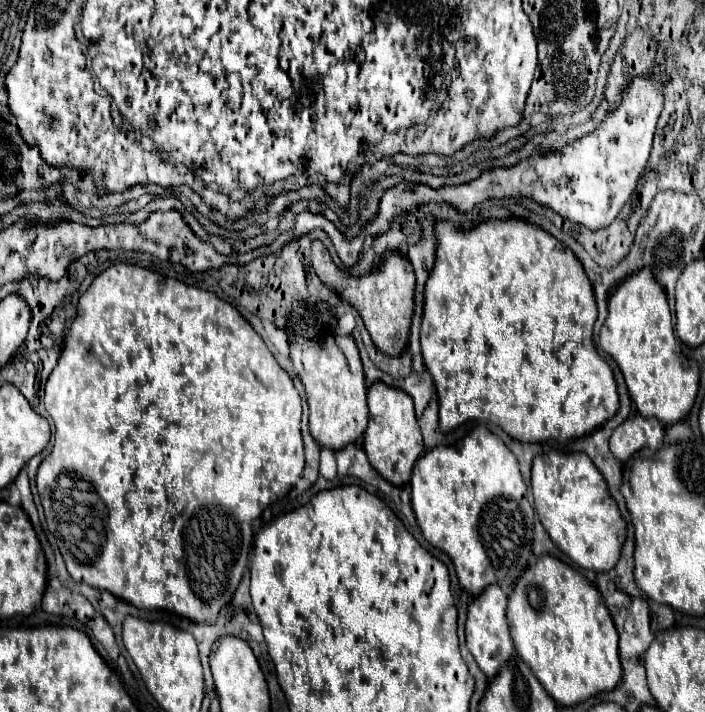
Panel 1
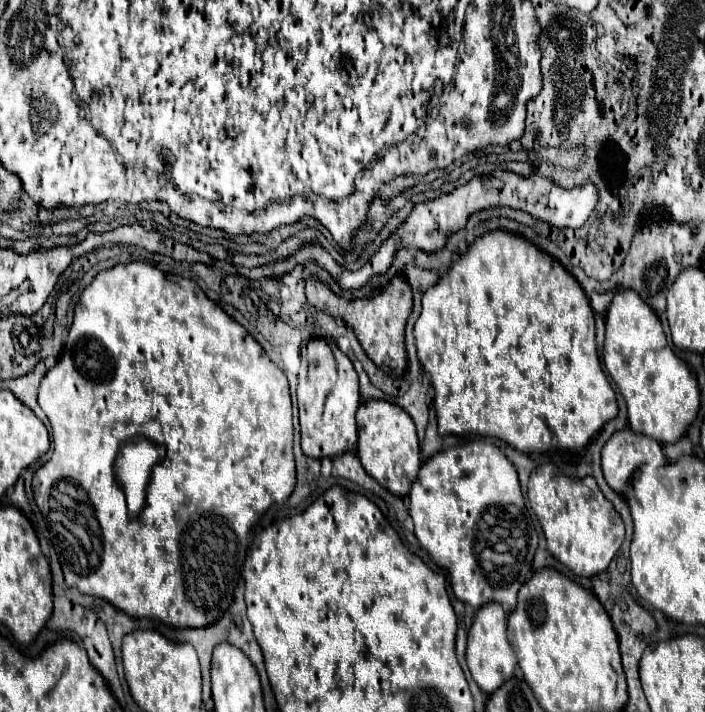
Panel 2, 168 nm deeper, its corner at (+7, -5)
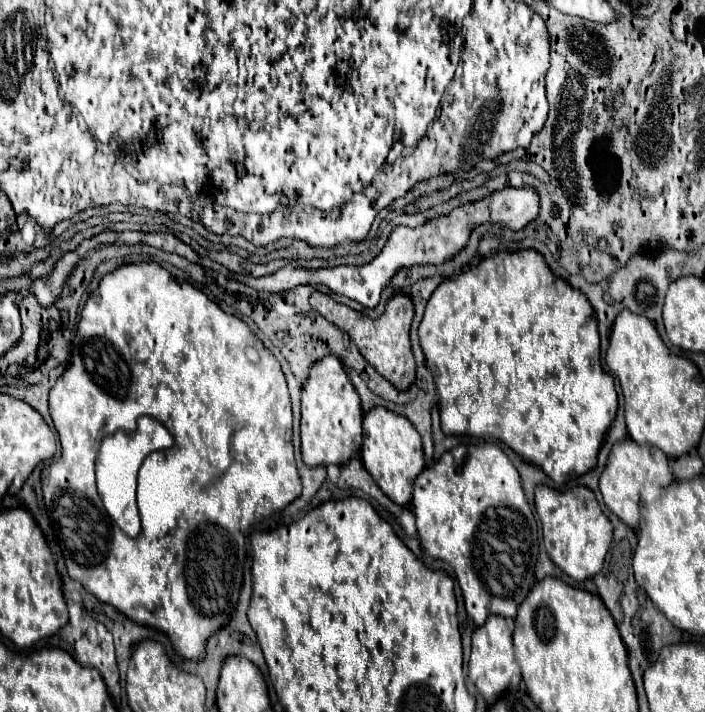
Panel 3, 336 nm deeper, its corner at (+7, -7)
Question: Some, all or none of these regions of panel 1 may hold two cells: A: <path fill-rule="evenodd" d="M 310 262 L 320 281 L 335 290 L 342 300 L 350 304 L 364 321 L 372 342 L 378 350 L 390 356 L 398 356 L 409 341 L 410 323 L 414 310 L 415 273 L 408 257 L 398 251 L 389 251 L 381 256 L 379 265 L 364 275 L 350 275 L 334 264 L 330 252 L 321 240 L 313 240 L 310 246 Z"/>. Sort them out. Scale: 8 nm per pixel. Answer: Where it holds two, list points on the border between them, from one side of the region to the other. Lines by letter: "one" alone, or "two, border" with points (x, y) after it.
A: one

